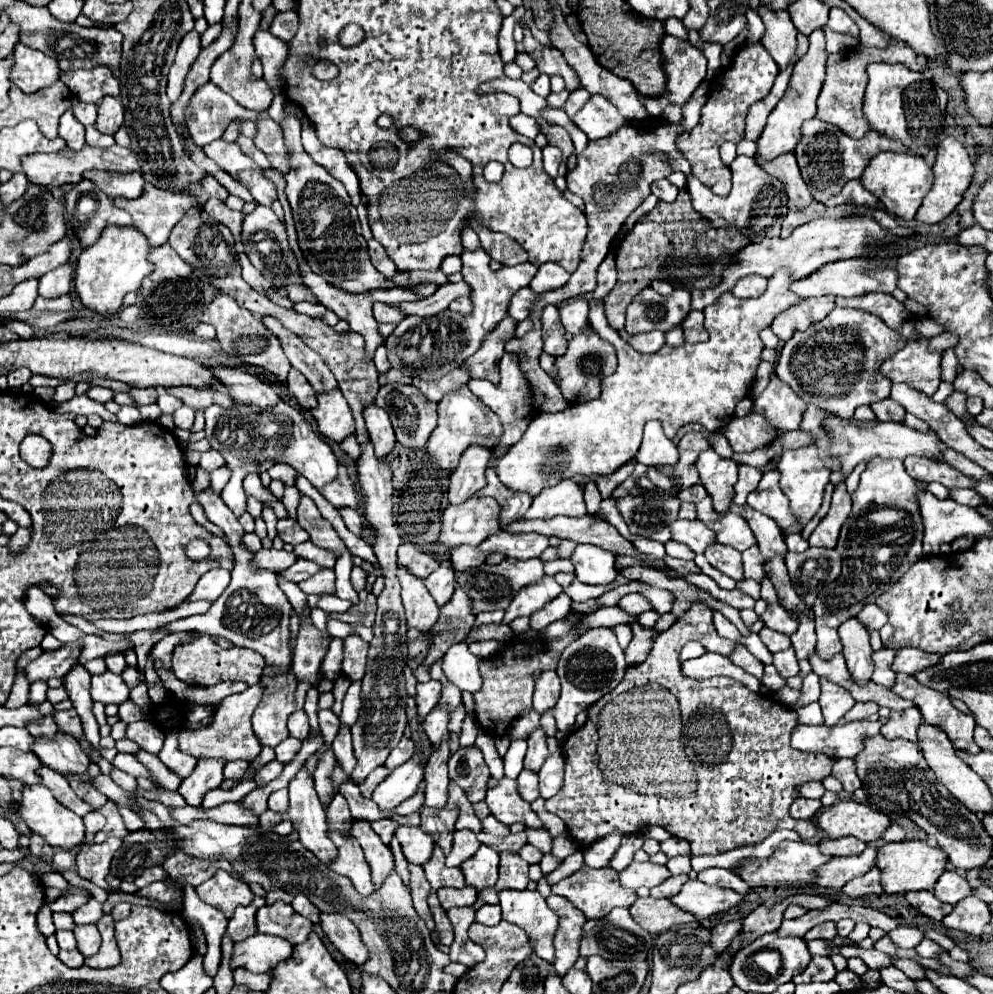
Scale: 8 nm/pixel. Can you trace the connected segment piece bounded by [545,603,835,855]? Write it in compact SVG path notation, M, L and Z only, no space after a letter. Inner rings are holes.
M693 603L671 629L657 635L649 657L641 665L627 667L623 681L587 709L585 725L563 741L565 783L555 797L545 801L547 811L565 821L569 837L577 841L579 847L589 847L613 829L619 829L623 835L635 835L643 833L649 825L659 825L671 835L687 839L691 843L691 855L715 855L739 845L761 843L777 829L793 829L803 841L817 837L817 825L809 819L793 819L789 807L801 797L797 787L831 775L835 761L823 755L793 751L789 739L797 725L797 715L777 699L753 693L729 677L701 681L685 677L679 653L687 641L697 641L707 651L725 655L737 645L717 635L713 611L707 605ZM649 681L665 685L665 689L677 697L683 741L693 749L693 757L701 761L701 769L697 769L697 793L693 793L693 797L643 795L607 781L599 769L597 721L601 709L613 701L617 693L637 689L637 685L649 685Z

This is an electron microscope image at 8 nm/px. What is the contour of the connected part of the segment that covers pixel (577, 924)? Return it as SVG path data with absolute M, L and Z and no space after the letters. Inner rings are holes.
M551 895L547 899L547 905L559 915L559 927L557 927L555 941L553 941L555 945L553 967L563 977L579 957L579 941L583 937L583 925L587 919L579 909L575 909L563 897Z

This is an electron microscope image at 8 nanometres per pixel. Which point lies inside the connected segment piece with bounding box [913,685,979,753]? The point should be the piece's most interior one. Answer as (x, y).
(936, 708)

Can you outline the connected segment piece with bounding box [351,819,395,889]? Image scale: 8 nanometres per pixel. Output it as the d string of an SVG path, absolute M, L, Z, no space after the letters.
M355 819L351 835L357 837L361 849L365 851L365 859L373 871L373 883L379 889L381 883L385 881L385 877L395 869L391 849L381 843L381 839L377 837L377 833L371 829L371 825L367 821Z

